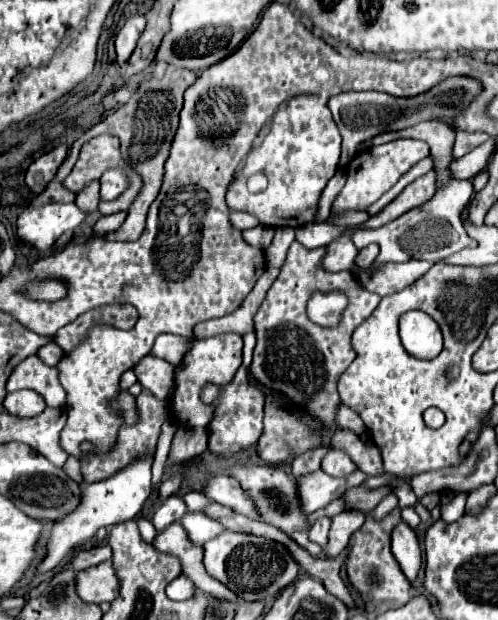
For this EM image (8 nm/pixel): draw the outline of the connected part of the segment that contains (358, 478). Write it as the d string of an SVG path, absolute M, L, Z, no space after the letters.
M324 470L310 472L308 476L298 476L296 484L300 488L300 508L304 508L304 514L312 514L318 508L328 506L332 500L344 496L346 490L352 486L358 486L368 476L362 470L356 470L348 478L332 478Z

